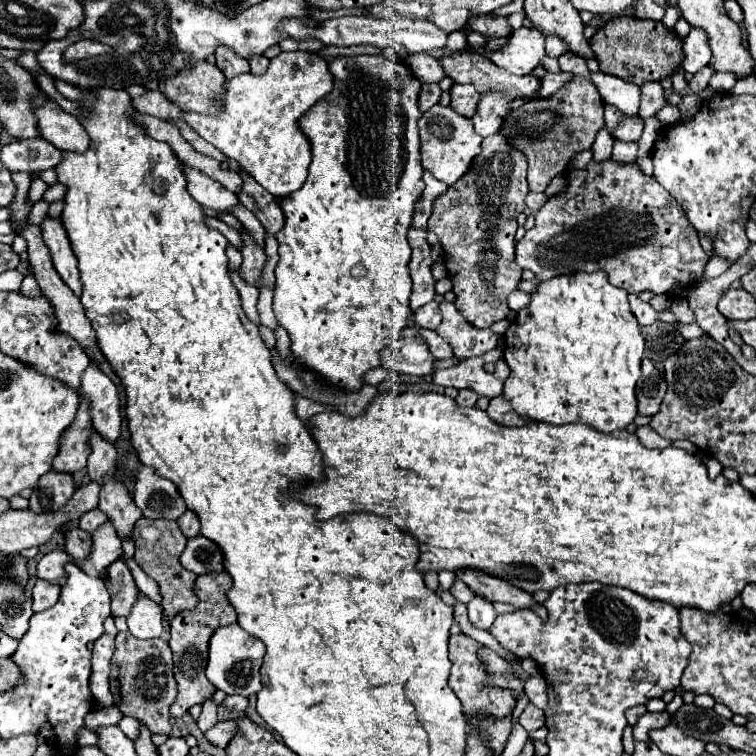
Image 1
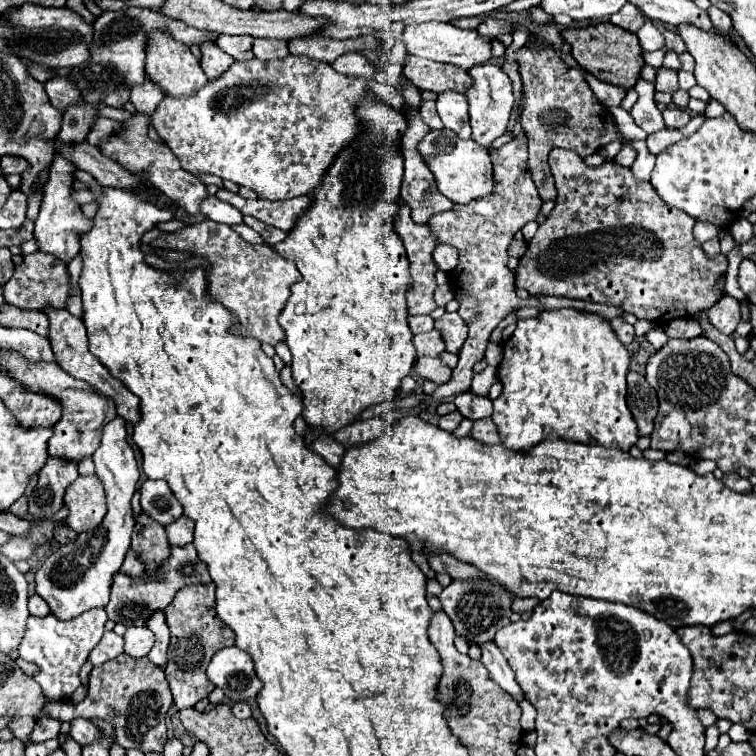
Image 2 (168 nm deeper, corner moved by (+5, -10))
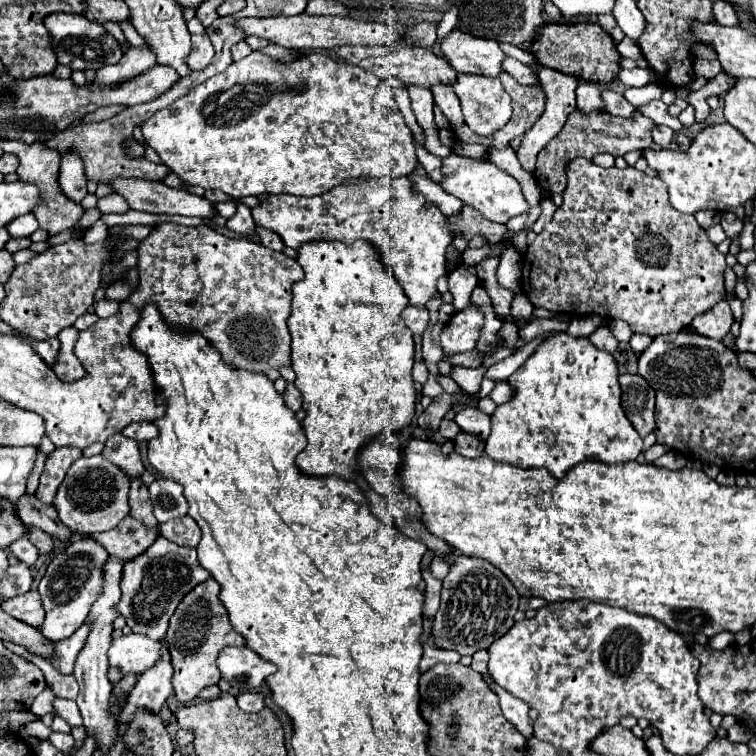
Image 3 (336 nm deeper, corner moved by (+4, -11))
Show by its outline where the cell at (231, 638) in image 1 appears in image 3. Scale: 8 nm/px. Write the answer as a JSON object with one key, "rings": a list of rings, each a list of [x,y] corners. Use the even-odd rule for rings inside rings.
{"rings":[[[224,647],[218,657],[218,667],[236,693],[258,689],[268,675],[276,673],[274,663],[262,659],[248,647]]]}

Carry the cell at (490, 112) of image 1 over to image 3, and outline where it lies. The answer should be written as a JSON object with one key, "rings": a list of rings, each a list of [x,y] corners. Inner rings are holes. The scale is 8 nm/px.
{"rings":[[[458,75],[452,85],[462,103],[464,123],[478,135],[490,135],[508,123],[512,105],[500,79],[482,75]]]}

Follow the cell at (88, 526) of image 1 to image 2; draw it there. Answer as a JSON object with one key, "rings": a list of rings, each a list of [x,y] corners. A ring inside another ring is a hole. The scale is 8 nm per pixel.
{"rings":[[[79,476],[65,492],[65,504],[69,508],[67,526],[79,532],[89,532],[103,520],[107,512],[105,490],[97,476]]]}

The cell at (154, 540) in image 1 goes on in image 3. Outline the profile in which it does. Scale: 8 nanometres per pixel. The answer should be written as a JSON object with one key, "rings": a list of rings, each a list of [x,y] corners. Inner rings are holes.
{"rings":[[[140,475],[136,479],[132,479],[132,487],[130,487],[130,515],[140,519],[142,523],[146,523],[146,527],[156,527],[158,521],[152,515],[152,503],[148,497],[148,487],[142,483]]]}

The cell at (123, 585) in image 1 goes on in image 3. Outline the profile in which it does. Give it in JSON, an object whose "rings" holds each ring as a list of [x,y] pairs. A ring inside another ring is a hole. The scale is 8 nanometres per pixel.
{"rings":[[[160,535],[152,547],[144,551],[144,555],[138,555],[124,565],[124,579],[120,583],[122,599],[118,613],[126,617],[128,627],[134,633],[146,635],[152,641],[162,641],[168,629],[168,621],[180,599],[208,577],[210,573],[200,565],[196,549],[180,547]]]}

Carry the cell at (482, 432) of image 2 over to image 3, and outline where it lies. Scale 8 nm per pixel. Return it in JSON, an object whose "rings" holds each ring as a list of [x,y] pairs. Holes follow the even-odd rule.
{"rings":[[[458,433],[454,437],[454,451],[462,457],[468,457],[468,459],[476,459],[480,457],[484,451],[484,441],[482,439],[476,439],[474,435],[468,435],[468,433]]]}

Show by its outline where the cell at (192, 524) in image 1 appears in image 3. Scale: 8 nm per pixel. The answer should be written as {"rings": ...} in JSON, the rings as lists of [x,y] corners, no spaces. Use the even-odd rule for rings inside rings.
{"rings":[[[178,517],[174,521],[166,521],[160,525],[160,533],[176,545],[196,547],[200,543],[200,527],[192,521],[192,517]]]}

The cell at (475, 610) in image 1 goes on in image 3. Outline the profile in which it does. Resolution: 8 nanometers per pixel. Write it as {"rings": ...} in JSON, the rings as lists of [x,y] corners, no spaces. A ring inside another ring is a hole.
{"rings":[[[496,687],[496,693],[500,697],[500,707],[504,717],[526,737],[530,739],[534,735],[534,721],[528,715],[528,705],[524,705],[520,699],[512,699],[512,695],[508,695],[506,691],[500,691]]]}

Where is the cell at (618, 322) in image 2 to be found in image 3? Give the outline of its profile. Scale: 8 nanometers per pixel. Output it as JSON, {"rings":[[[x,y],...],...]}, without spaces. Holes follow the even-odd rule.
{"rings":[[[598,327],[590,337],[590,343],[600,349],[600,351],[608,351],[608,353],[614,353],[616,347],[618,347],[618,341],[614,339],[614,335],[610,333],[608,327]]]}

